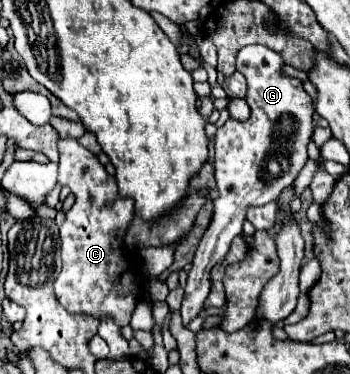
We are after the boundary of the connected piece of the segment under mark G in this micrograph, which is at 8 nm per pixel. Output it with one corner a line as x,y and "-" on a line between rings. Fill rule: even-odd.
250,45
238,53
236,69
248,81
246,101
252,113
250,119
244,123
228,119
214,137
214,175
220,195
212,201
212,219
202,235
202,241
198,243
192,269
188,273
188,283
184,287
186,293
180,307
184,325
196,319
202,311
204,301
210,293
210,269
224,259
232,239
242,233
246,209
250,205
265,205
276,201
280,191
294,183
296,175
308,159
306,143
314,131
314,101
302,89
302,81
282,75
282,65
282,57
262,45
-
286,127
290,127
288,135
284,135

